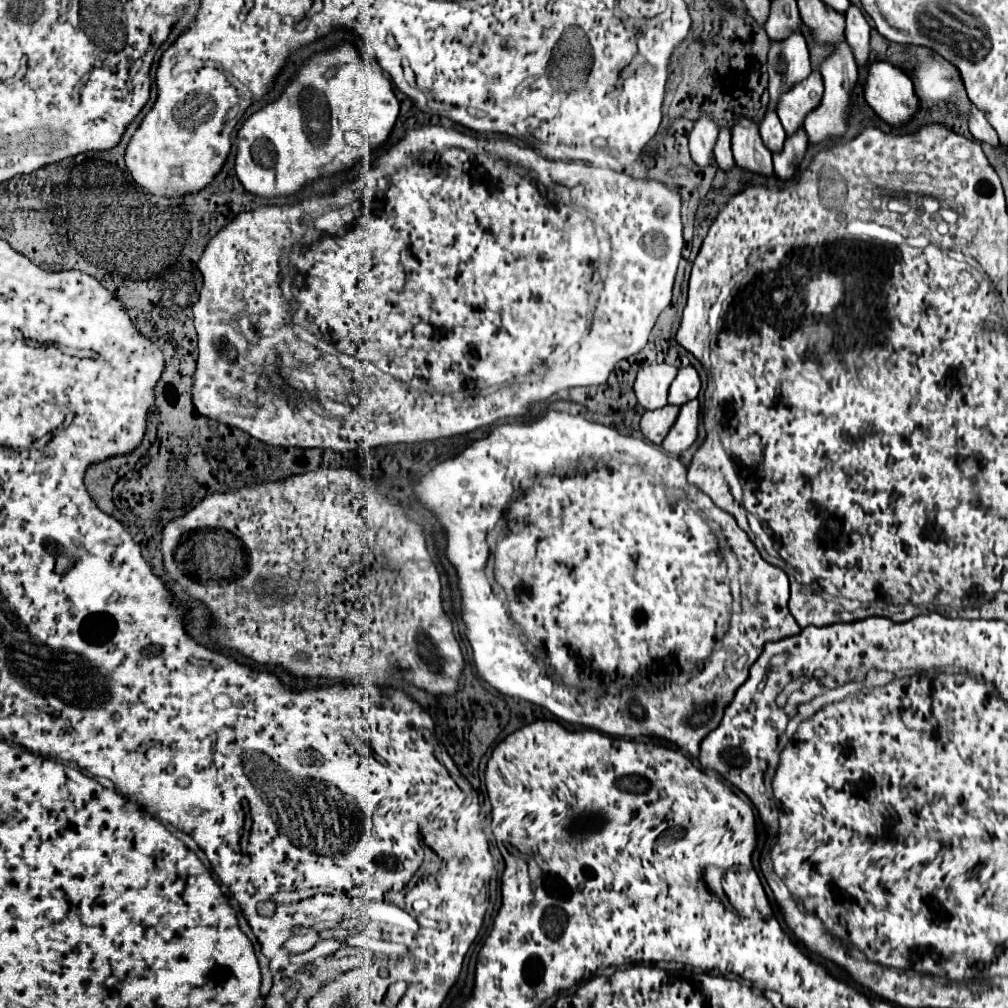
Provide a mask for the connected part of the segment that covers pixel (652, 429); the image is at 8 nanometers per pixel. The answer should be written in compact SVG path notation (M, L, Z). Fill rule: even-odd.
M666 405L662 409L646 411L640 421L640 429L642 429L644 437L650 443L660 445L664 441L664 437L668 435L668 429L672 429L672 425L676 423L678 411L680 411L678 405Z

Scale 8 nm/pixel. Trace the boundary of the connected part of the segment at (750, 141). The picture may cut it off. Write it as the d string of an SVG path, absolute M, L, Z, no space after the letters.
M744 117L732 129L732 151L738 167L764 177L774 177L772 153L764 147L758 127Z

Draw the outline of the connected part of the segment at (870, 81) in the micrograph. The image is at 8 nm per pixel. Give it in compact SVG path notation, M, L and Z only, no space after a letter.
M876 61L868 65L868 75L866 75L866 83L864 83L864 95L868 105L874 109L874 113L886 121L890 127L904 127L906 123L912 121L912 117L918 113L920 109L920 99L914 93L914 83L912 79L898 67L886 63L886 61Z

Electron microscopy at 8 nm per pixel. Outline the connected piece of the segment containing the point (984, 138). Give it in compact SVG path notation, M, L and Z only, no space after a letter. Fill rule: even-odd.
M972 107L972 115L970 115L970 133L972 133L972 137L976 141L988 143L992 147L998 147L1000 145L1000 141L996 137L996 131L992 129L992 125L986 119L986 113L982 113L976 107Z

